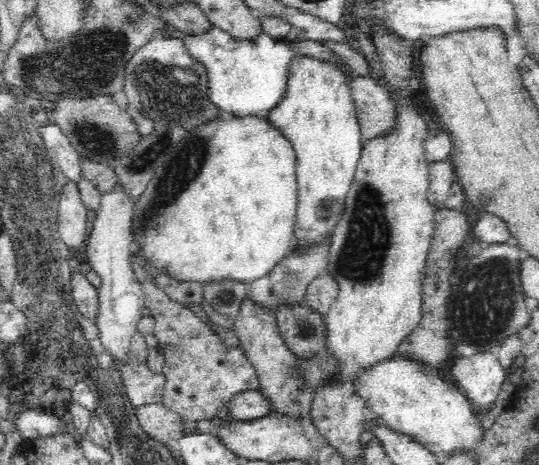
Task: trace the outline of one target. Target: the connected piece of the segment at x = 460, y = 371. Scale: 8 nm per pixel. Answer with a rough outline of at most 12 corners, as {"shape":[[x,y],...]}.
{"shape":[[495,350],[460,356],[452,374],[475,408],[490,410],[506,371]]}

